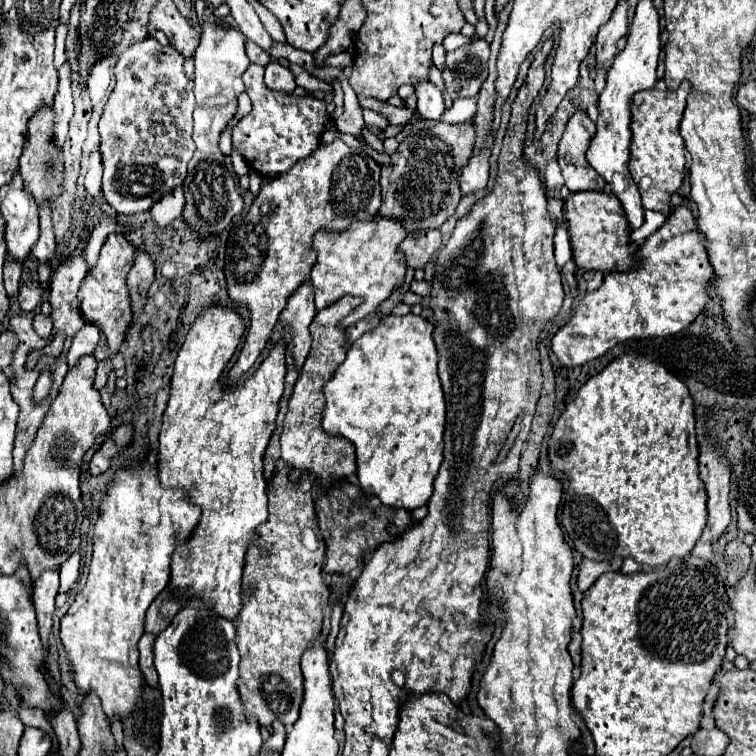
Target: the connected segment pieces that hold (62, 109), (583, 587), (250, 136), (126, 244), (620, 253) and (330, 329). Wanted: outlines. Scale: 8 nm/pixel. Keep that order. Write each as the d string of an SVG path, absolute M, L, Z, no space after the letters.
M65 62L63 66L57 68L59 72L59 90L55 94L55 126L53 126L53 142L55 146L61 150L63 142L67 138L67 128L69 128L69 120L73 116L73 98L71 98L71 68L69 62Z
M583 560L579 566L579 574L577 574L577 588L585 594L591 584L605 572L611 572L611 564L609 562L593 562L593 560Z
M251 64L243 74L245 92L253 102L253 110L237 122L237 126L231 130L231 136L233 148L243 154L243 158L255 172L267 178L275 178L277 174L287 172L297 160L309 156L319 146L321 134L325 132L331 116L327 112L327 104L315 96L297 98L293 94L269 90L263 82L263 70L265 68L259 64Z
M109 234L101 248L97 266L87 272L87 276L83 278L83 282L79 286L79 304L81 304L83 318L87 322L99 326L99 330L101 330L101 342L97 344L97 350L93 352L95 360L97 360L93 386L97 390L101 390L105 386L107 376L113 370L111 358L117 354L117 350L125 338L125 330L131 324L131 308L129 308L131 298L129 298L129 288L127 288L127 274L133 266L133 260L135 260L135 250L133 250L131 242L123 234Z
M575 192L565 198L565 220L569 224L573 260L583 270L631 270L637 262L631 258L629 224L625 220L621 202L607 192Z
M345 296L345 298L339 298L333 306L327 306L325 310L317 312L317 316L311 324L311 338L313 338L311 352L307 354L307 360L299 372L293 394L289 398L289 410L283 420L281 458L295 472L311 470L313 476L317 476L323 484L329 484L331 478L345 478L349 474L355 474L355 468L357 468L353 444L345 438L325 434L325 430L321 426L321 408L325 404L323 386L331 378L335 368L341 364L341 358L345 358L345 354L349 350L347 330L339 328L339 322L359 304L361 304L361 298Z

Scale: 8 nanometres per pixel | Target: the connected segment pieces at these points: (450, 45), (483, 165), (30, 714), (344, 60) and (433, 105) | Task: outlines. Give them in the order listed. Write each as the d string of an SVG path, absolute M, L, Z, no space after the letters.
M447 34L443 40L443 46L445 46L445 50L455 50L455 48L463 46L465 42L469 42L469 38L463 34Z
M489 136L487 150L483 154L479 154L479 156L471 156L469 162L467 162L467 166L461 170L461 176L459 176L461 194L469 194L469 192L475 192L475 190L483 190L485 188L487 178L489 178L491 144L493 144L493 138Z
M21 705L18 710L18 717L21 719L25 726L36 727L42 729L48 735L50 735L52 739L52 747L50 752L53 752L59 748L59 743L56 738L56 735L51 727L49 720L45 714L44 720L44 712L40 708L29 708L25 705Z
M345 51L337 55L329 56L322 65L322 67L334 66L344 68L352 65L353 65L353 57L349 52Z
M429 80L417 82L413 88L415 88L415 96L417 96L417 112L425 120L439 120L441 114L445 112L443 92Z

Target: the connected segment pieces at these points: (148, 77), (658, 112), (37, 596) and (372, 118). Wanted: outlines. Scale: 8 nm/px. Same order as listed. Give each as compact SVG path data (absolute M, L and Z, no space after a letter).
M147 36L141 42L131 44L121 52L115 64L115 88L105 104L103 116L99 120L101 132L101 154L103 154L103 194L107 202L121 214L145 212L159 202L165 194L173 192L185 176L187 164L193 156L195 144L191 140L193 130L193 80L183 72L185 58L173 46L161 46L153 36Z
M689 82L673 92L669 90L641 90L633 94L633 140L629 144L629 172L639 186L641 202L645 210L657 210L669 214L669 198L681 186L685 176L685 144L679 134L679 122L687 104Z
M45 570L41 572L41 576L35 580L35 588L33 588L33 604L37 610L37 622L39 622L39 634L45 646L47 644L47 636L51 630L51 616L53 616L53 602L59 590L59 570Z
M363 109L363 118L365 124L375 126L381 130L389 126L389 121L385 117L370 109Z

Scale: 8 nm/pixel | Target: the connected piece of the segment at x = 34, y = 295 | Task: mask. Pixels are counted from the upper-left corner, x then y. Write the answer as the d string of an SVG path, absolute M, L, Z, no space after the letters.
M27 282L25 286L21 286L19 298L17 298L21 310L23 310L25 314L35 312L35 308L37 308L37 304L39 304L39 300L41 300L41 294L43 294L43 290L39 288L37 282Z

